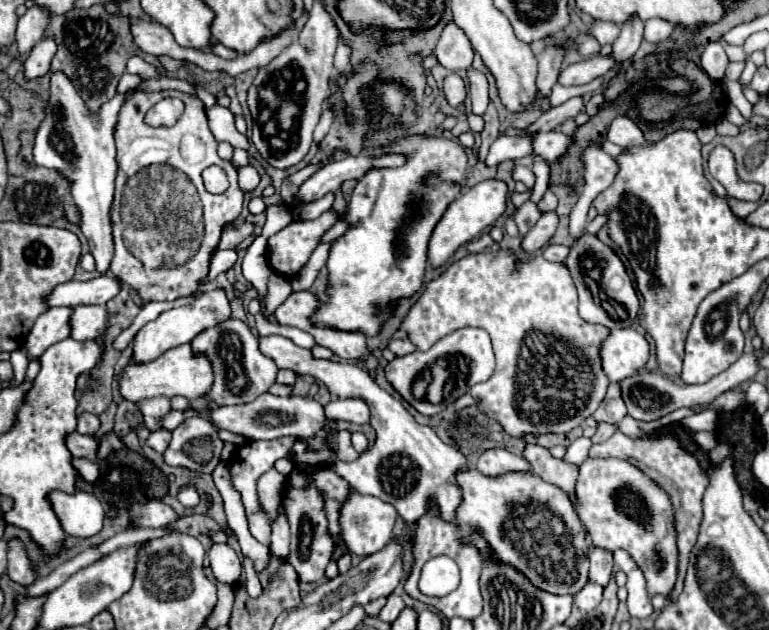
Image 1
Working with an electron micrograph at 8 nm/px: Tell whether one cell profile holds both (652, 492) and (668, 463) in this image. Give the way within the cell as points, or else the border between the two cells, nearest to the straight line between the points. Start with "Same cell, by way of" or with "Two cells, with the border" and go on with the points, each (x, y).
Two cells, with the border (589, 456), (593, 458), (615, 457), (630, 461), (636, 467), (643, 469), (660, 487), (666, 490), (674, 506), (677, 546), (679, 546), (678, 568)

